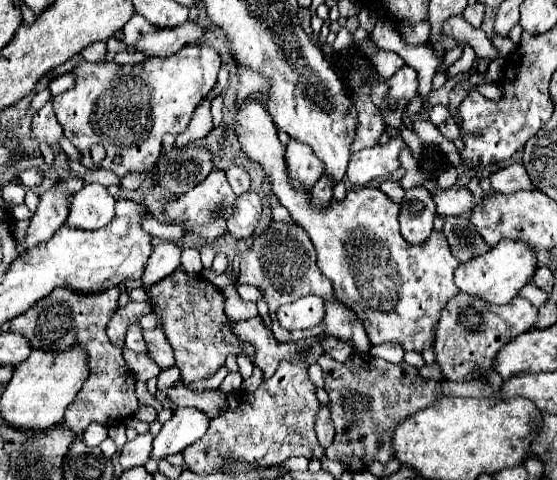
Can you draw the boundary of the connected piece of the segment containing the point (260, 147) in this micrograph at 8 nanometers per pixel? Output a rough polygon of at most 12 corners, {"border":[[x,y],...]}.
{"border":[[263,105],[245,153],[317,251],[371,345],[433,345],[459,289],[443,233],[409,245],[399,205],[361,187],[315,211]]}

